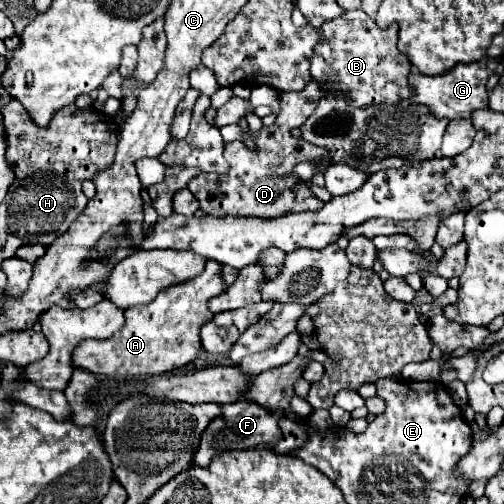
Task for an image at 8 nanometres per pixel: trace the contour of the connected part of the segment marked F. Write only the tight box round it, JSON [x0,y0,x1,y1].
[193,400,285,466]

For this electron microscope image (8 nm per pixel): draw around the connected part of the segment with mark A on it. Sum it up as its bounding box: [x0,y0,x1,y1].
[73,260,227,378]

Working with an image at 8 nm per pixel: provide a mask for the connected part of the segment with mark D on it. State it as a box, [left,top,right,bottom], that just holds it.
[187,80,327,218]

